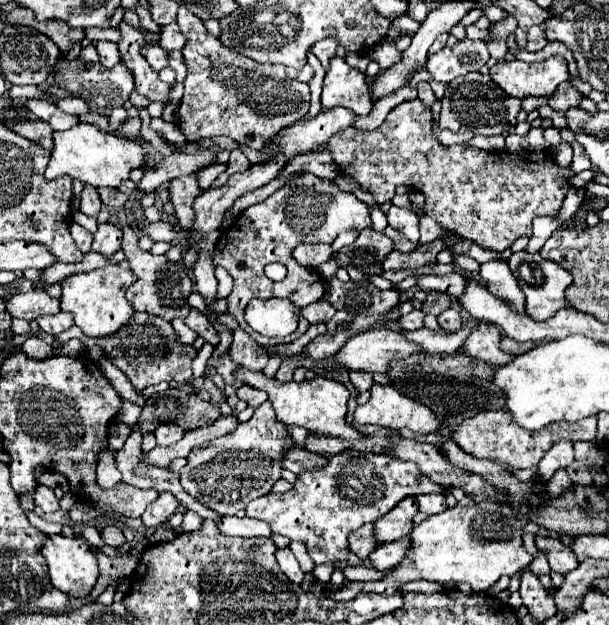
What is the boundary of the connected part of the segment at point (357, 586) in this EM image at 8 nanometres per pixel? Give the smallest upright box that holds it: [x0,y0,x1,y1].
[331,497,531,601]

